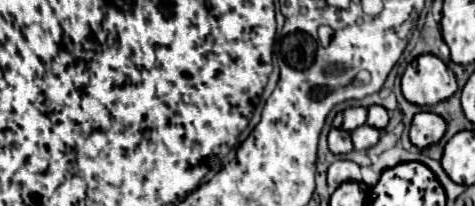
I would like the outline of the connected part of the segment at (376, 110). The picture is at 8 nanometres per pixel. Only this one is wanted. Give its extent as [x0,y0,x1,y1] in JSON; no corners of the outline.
[366,106,390,130]

